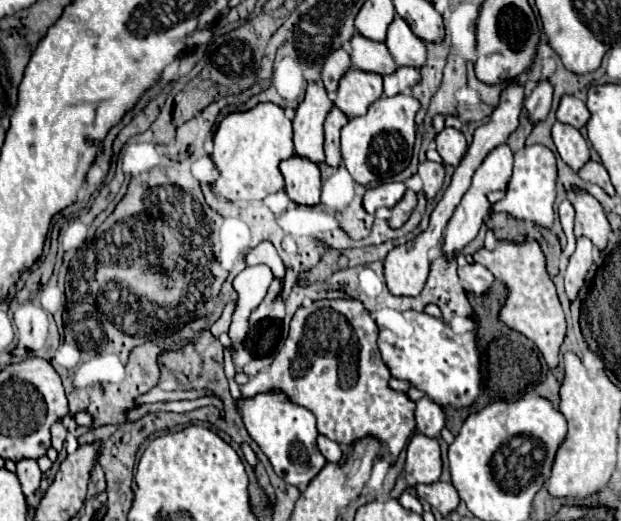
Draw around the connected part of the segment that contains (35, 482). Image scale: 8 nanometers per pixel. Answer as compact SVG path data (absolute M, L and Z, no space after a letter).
M18 461L16 463L16 475L20 479L24 495L32 495L38 491L42 481L42 471L36 461Z

